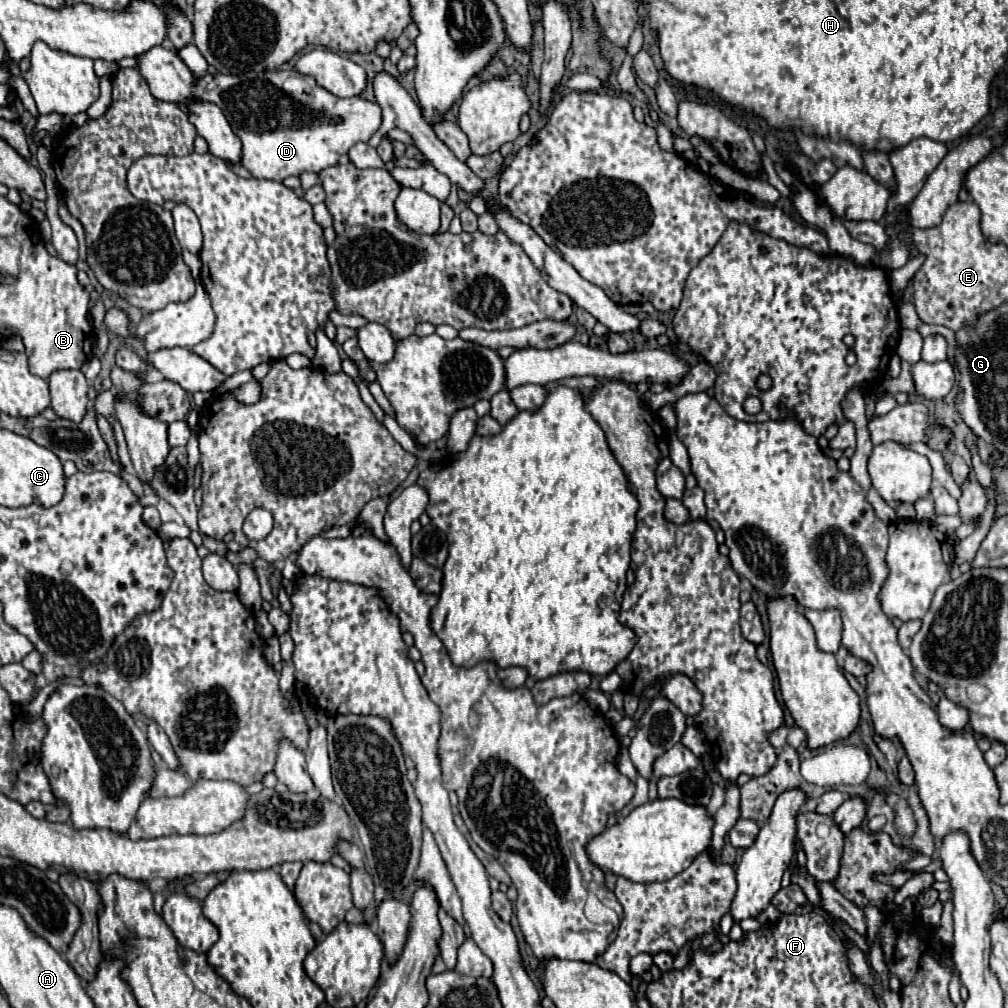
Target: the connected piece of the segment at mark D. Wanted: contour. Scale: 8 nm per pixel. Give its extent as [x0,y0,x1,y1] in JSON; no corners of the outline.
[137,47,381,181]

